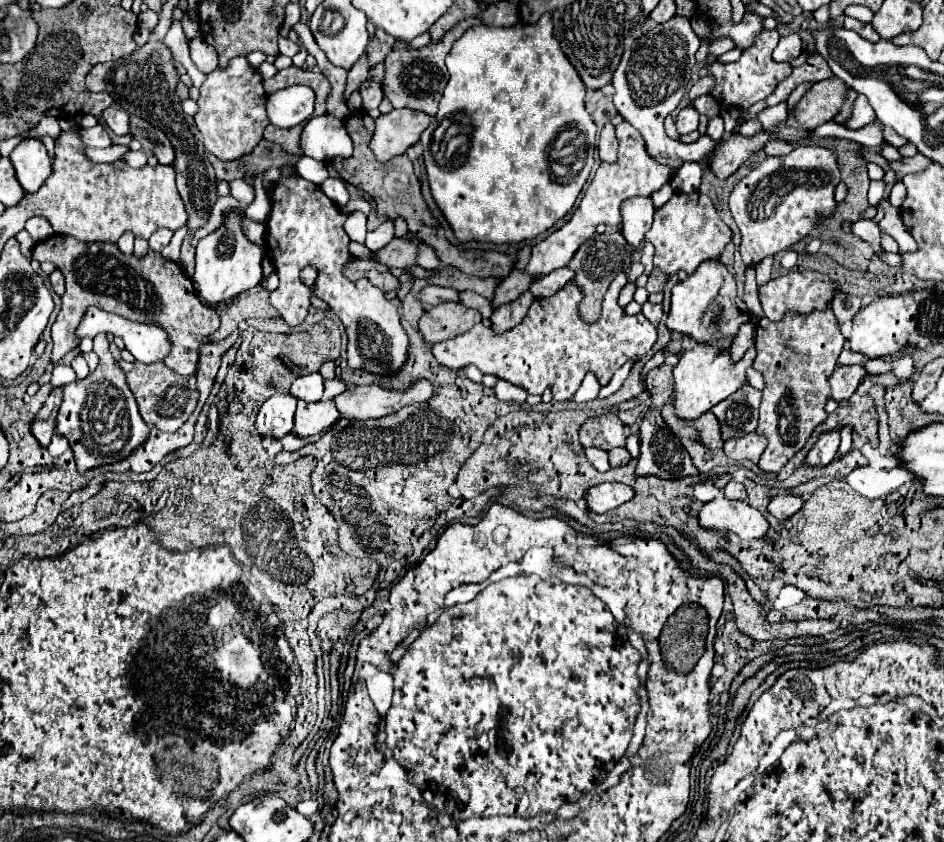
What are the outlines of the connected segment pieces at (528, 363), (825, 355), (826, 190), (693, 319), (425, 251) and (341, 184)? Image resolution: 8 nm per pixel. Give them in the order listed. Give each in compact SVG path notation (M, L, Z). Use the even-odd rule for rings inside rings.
M624 272L614 278L606 292L602 316L592 324L578 316L582 292L576 284L568 282L554 296L536 298L526 318L510 332L496 334L492 328L476 324L470 332L456 336L454 340L442 340L442 344L434 344L434 358L452 370L476 364L484 374L496 374L526 388L530 394L542 394L546 386L552 386L556 400L570 400L580 388L586 372L594 372L600 384L606 386L618 368L622 368L630 358L646 356L658 340L656 328L642 316L642 312L628 316L624 314L624 308L620 308L618 294L626 282L628 280Z
M828 304L824 310L810 312L808 316L802 316L800 312L788 312L780 322L772 322L766 318L760 318L756 324L756 360L754 368L764 374L766 386L762 390L762 404L760 404L760 424L758 432L768 438L768 446L764 454L760 456L758 466L766 472L778 472L808 440L812 430L826 420L824 402L830 396L830 384L828 376L836 368L836 358L840 356L840 350L844 348L844 334L840 332L840 324L834 316L832 304Z
M796 146L786 156L768 156L730 194L730 210L740 230L742 262L752 266L808 236L820 214L832 214L834 188L840 182L836 152L822 146Z
M708 260L700 264L684 282L674 284L672 304L668 314L668 328L688 334L698 342L718 342L720 338L734 338L738 326L748 322L750 314L746 304L736 294L736 280L720 260Z
M428 244L420 246L420 250L418 250L418 266L432 268L432 270L442 266L442 262L438 260L438 254L436 254L436 250L432 246L428 246Z
M328 178L326 182L322 182L320 188L322 188L324 194L326 194L336 206L340 206L340 208L344 208L344 206L348 204L348 200L350 200L350 192L348 192L348 188L346 188L346 182L340 180L340 178Z

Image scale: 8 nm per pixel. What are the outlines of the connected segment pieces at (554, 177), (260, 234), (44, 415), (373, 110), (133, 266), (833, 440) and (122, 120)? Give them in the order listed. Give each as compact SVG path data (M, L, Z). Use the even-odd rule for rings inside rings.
M550 12L536 24L518 22L508 28L478 24L468 28L446 56L446 68L450 80L444 88L438 114L434 116L436 128L430 132L432 136L424 134L420 140L430 188L438 206L460 242L482 240L514 244L536 238L574 206L594 166L594 142L598 132L584 104L586 86L574 64L566 60L554 36ZM566 130L566 146L564 152L560 152L558 136Z
M246 220L246 228L244 228L244 232L248 234L248 238L252 240L252 242L256 242L256 244L264 244L264 224L262 222L254 222L254 220Z
M54 388L50 396L46 398L44 406L40 408L34 424L32 424L32 434L42 446L48 446L54 434L54 420L58 416L58 408L62 404L62 388Z
M364 81L360 88L360 94L362 96L362 107L364 112L368 112L372 118L378 118L380 116L380 100L382 100L382 88L380 84L373 81Z
M54 234L34 246L32 260L52 262L58 270L62 270L66 278L62 308L56 316L56 322L52 324L52 362L60 360L68 350L78 346L74 330L90 306L114 312L132 322L158 322L160 326L164 326L174 344L174 350L164 364L182 376L194 374L200 344L220 326L220 316L216 314L216 310L200 304L192 280L176 262L162 258L160 252L148 250L142 260L136 260L136 256L122 254L118 246L110 242L92 242L88 246L86 242L78 242L72 236Z
M834 428L830 432L820 434L818 440L816 440L816 444L812 446L812 450L806 456L806 464L818 466L818 464L832 462L838 446L840 446L840 428Z
M110 106L110 108L106 108L104 112L102 112L102 120L106 122L106 126L114 132L114 134L118 134L118 136L122 136L122 134L128 134L128 114L122 110L122 106Z

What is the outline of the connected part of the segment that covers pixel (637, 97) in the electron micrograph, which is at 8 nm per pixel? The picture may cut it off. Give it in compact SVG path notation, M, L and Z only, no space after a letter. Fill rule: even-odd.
M672 16L666 24L656 26L652 34L636 38L634 44L624 50L622 62L618 64L612 78L612 84L616 88L614 106L618 114L640 130L650 156L676 170L684 162L708 160L714 148L718 148L720 144L706 134L700 136L697 141L686 144L668 138L664 132L664 118L678 108L690 84L690 72L696 64L694 54L698 46L700 38L694 34L690 20L686 20L686 16Z

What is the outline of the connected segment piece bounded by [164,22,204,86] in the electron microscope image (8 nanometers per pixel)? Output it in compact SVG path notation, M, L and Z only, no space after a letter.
M174 22L174 24L170 26L170 30L168 30L166 38L164 38L164 44L172 50L174 60L182 62L182 66L186 68L186 72L188 72L188 76L192 78L194 86L200 86L200 84L204 82L204 74L194 66L194 62L192 62L192 58L190 58L188 44L186 44L186 36L184 36L182 26L180 26L178 22Z

